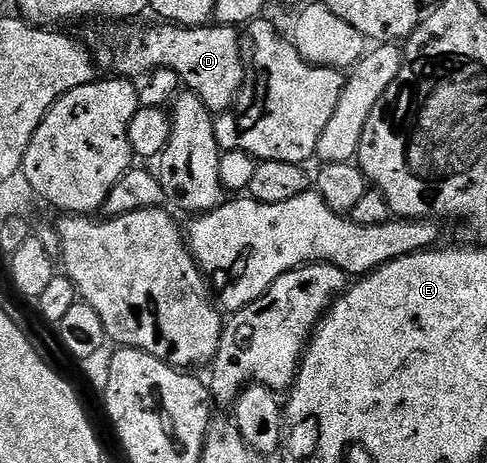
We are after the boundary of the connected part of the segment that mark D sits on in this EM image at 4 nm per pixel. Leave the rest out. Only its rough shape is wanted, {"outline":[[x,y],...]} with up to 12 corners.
{"outline":[[238,28],[109,31],[95,63],[121,77],[174,70],[214,113],[247,64]]}

